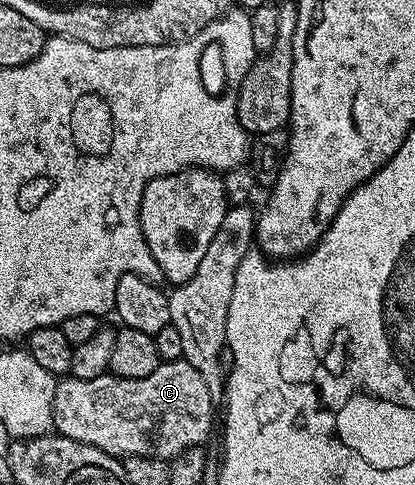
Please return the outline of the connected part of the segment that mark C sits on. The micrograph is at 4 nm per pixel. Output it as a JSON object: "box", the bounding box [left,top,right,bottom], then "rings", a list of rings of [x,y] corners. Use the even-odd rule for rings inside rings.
{"box":[52,358,218,461],"rings":[[[183,358],[163,361],[158,366],[158,370],[154,370],[154,374],[146,374],[146,378],[122,378],[111,374],[105,374],[98,378],[78,378],[69,374],[56,380],[56,389],[52,395],[52,427],[59,435],[72,438],[75,442],[88,443],[90,446],[97,447],[98,450],[105,451],[108,455],[119,458],[149,456],[150,458],[171,461],[172,457],[180,454],[182,450],[207,445],[206,442],[212,436],[212,426],[215,422],[217,425],[218,408],[210,398],[210,390],[206,390],[206,382],[202,382],[202,374],[198,374],[198,370],[194,370],[194,366],[190,366]]]}

